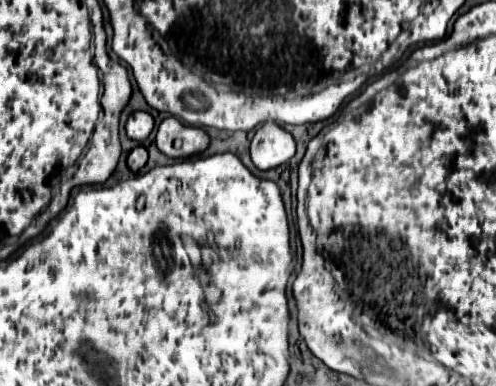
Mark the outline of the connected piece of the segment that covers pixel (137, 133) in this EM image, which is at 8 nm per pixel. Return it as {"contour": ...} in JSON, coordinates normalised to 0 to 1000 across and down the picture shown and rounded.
{"contour":[[[276,288],[256,308],[256,350],[268,365],[292,365],[300,355],[300,345],[308,339],[308,303],[292,288]]]}

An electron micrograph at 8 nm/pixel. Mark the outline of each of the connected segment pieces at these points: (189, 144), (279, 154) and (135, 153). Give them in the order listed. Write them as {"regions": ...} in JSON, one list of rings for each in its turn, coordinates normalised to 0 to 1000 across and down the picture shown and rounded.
{"regions":[[[[341,301],[323,321],[313,370],[321,391],[345,412],[377,412],[421,381],[421,350],[401,329],[369,324]]],[[[542,313],[514,339],[506,365],[506,412],[518,438],[550,438],[595,402],[595,360],[567,324]]],[[[292,381],[268,386],[268,391],[260,396],[260,407],[256,407],[256,427],[260,427],[260,438],[272,443],[272,448],[276,448],[292,422],[296,422],[296,386],[292,386]]]]}

